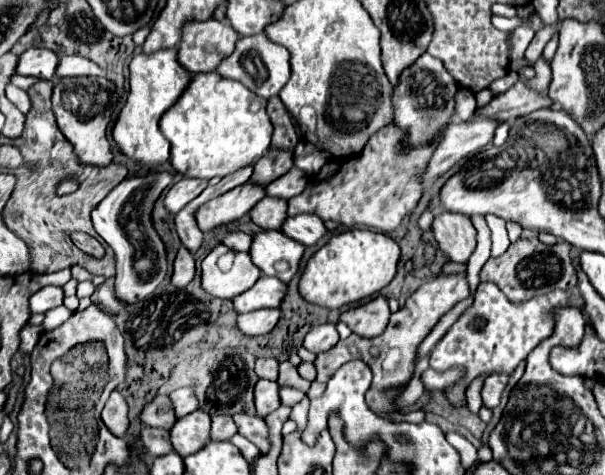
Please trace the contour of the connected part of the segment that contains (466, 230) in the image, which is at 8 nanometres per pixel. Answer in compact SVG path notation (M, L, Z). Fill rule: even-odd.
M440 212L434 222L434 240L438 242L440 250L452 262L468 262L470 254L476 248L476 228L470 216L454 214L454 212Z

